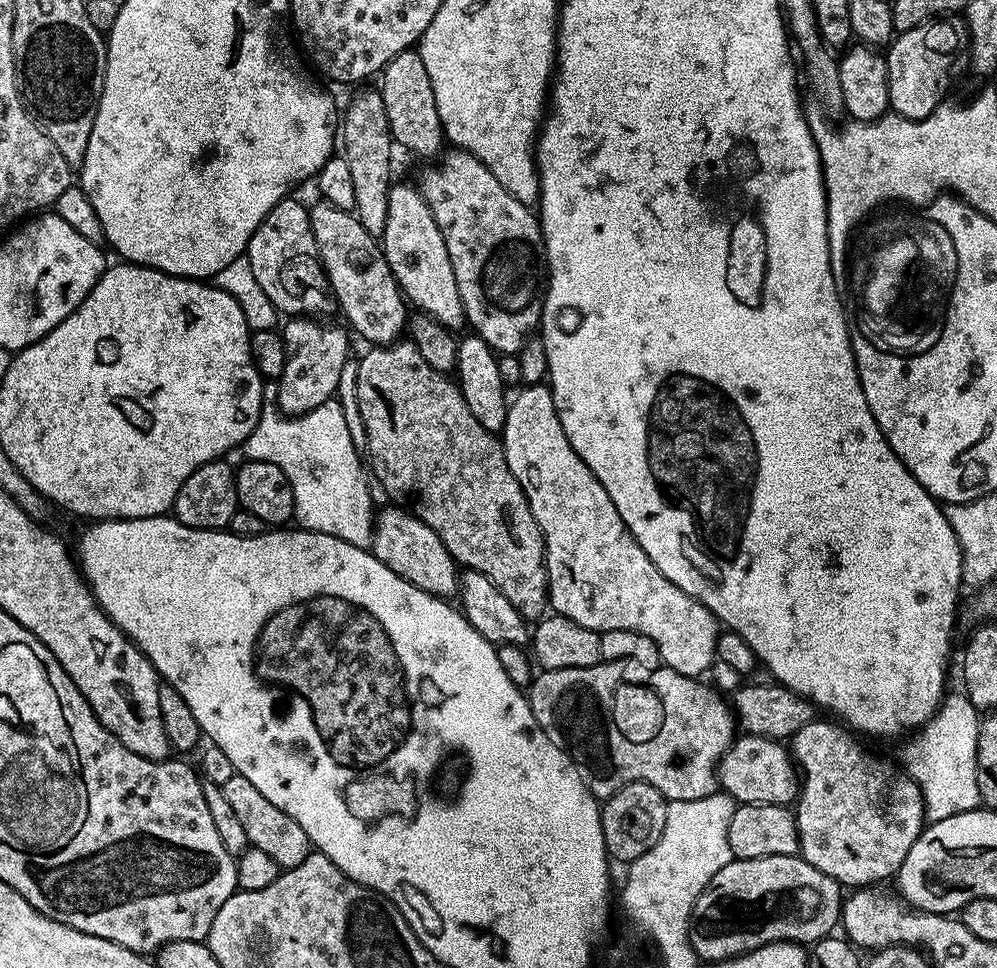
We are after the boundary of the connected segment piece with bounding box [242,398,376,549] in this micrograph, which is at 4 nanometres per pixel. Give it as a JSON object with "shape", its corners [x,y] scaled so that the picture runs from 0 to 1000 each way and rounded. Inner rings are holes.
{"shape":[[[269,411],[243,467],[250,475],[275,477],[287,490],[295,506],[295,537],[302,546],[331,552],[351,560],[351,564],[372,567],[377,546],[375,522],[371,502],[367,502],[367,479],[362,464],[357,464],[352,441],[340,412],[331,412],[302,430],[287,430],[276,412]]]}

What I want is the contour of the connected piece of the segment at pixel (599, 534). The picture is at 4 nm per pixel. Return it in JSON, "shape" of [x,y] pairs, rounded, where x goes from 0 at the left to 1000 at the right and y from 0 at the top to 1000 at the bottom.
{"shape":[[[543,395],[523,400],[522,403],[523,405],[519,409],[513,410],[504,447],[504,458],[508,469],[508,481],[512,481],[512,490],[516,490],[516,494],[520,494],[520,498],[532,519],[532,527],[546,553],[546,584],[550,590],[550,623],[553,631],[557,635],[567,636],[580,643],[580,647],[588,647],[601,654],[608,651],[636,651],[640,655],[648,655],[648,659],[652,659],[660,667],[660,676],[665,689],[685,698],[705,699],[707,697],[705,694],[718,682],[718,660],[724,652],[718,635],[708,626],[704,626],[704,622],[692,618],[692,614],[688,614],[688,610],[680,610],[680,605],[676,605],[676,601],[672,601],[672,597],[668,597],[668,593],[664,593],[664,589],[660,589],[660,585],[656,585],[656,581],[652,581],[648,568],[644,568],[644,564],[640,564],[640,560],[632,552],[628,539],[624,539],[620,527],[616,527],[616,519],[612,519],[612,510],[608,510],[604,498],[600,498],[600,494],[596,494],[592,481],[588,481],[588,477],[584,477],[584,473],[580,473],[576,461],[572,461],[572,457],[568,452],[568,444],[564,444],[564,436],[558,427],[553,400],[549,396]]]}

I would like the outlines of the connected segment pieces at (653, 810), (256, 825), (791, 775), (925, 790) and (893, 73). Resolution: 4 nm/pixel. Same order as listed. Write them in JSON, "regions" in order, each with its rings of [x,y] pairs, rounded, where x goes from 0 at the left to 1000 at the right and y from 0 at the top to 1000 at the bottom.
{"regions":[[[[643,806],[624,812],[614,822],[609,823],[602,836],[602,848],[611,885],[615,889],[626,888],[625,890],[644,886],[644,882],[648,882],[648,878],[652,878],[652,874],[656,874],[660,866],[664,866],[669,840],[670,827],[665,820]]],[[[236,801],[223,813],[231,833],[234,834],[239,846],[243,848],[252,875],[271,882],[271,886],[275,886],[275,890],[279,890],[283,899],[299,895],[309,885],[311,873],[307,857],[303,857],[303,853],[299,853],[299,849],[295,849],[291,841],[279,837],[279,833],[275,833],[275,829],[265,823],[249,805]]],[[[743,759],[734,765],[722,792],[718,794],[721,813],[729,818],[739,832],[785,831],[793,832],[800,821],[800,794],[793,776],[783,765],[767,760]]],[[[951,717],[943,724],[942,733],[906,765],[907,774],[903,777],[907,784],[905,792],[911,803],[924,814],[928,848],[953,845],[957,841],[984,834],[979,799],[984,743],[984,737],[975,728],[971,719]]],[[[959,14],[936,19],[902,34],[889,50],[892,113],[910,124],[924,124],[932,120],[938,112],[948,106],[950,99],[947,98],[955,87],[951,73],[954,70],[966,71],[970,56],[971,29]]]]}

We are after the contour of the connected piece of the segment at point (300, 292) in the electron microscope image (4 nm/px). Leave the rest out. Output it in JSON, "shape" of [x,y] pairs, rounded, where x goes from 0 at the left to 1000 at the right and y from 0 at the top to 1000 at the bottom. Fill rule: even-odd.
{"shape":[[[293,206],[280,207],[271,221],[267,221],[251,246],[247,263],[255,278],[255,287],[259,287],[259,295],[267,300],[267,308],[275,312],[278,323],[290,322],[288,325],[293,329],[321,329],[324,322],[335,318],[333,295],[321,272],[321,255],[315,250],[310,216]]]}

